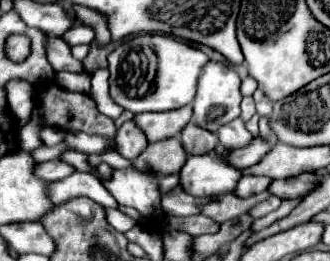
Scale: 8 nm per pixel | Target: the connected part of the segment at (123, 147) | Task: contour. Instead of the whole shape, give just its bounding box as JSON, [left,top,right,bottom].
[115,121,147,159]

